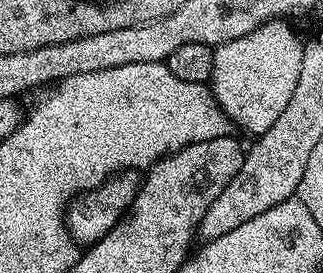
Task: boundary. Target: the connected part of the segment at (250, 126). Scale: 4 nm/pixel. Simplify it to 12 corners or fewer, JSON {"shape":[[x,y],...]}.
{"shape":[[273,19],[214,48],[212,91],[246,132],[284,114],[303,41]]}

